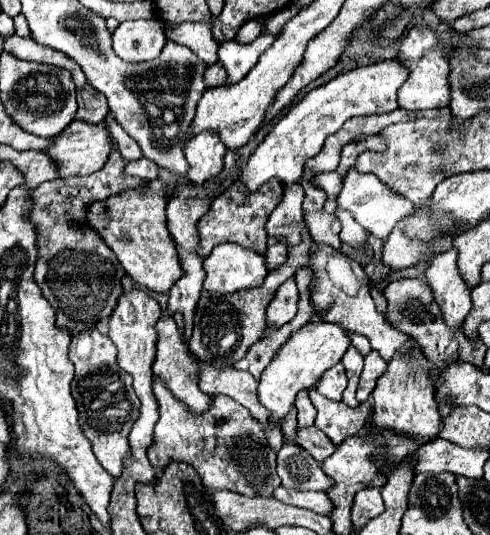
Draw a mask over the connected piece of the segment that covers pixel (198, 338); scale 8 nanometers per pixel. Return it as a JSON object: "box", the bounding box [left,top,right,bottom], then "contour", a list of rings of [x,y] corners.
{"box":[188,227,312,368],"contour":[[[307,227],[302,230],[302,238],[302,243],[289,248],[286,262],[268,272],[268,276],[264,278],[264,284],[260,288],[234,292],[232,296],[216,296],[212,292],[202,290],[196,312],[194,312],[194,332],[192,332],[192,338],[188,340],[190,350],[200,360],[210,362],[216,368],[226,368],[226,366],[232,366],[236,360],[240,360],[246,354],[246,350],[254,342],[260,340],[260,336],[264,332],[264,324],[266,324],[266,306],[268,306],[272,294],[276,292],[276,288],[282,282],[292,278],[296,270],[310,264],[308,252],[312,239]]]}

